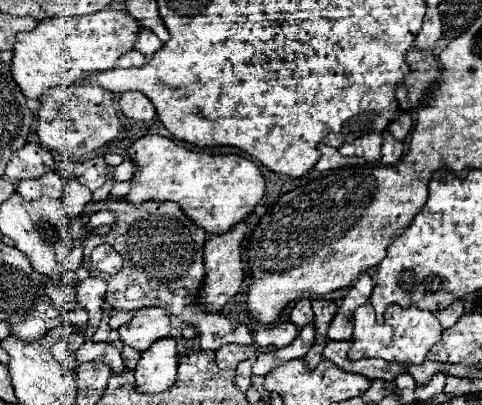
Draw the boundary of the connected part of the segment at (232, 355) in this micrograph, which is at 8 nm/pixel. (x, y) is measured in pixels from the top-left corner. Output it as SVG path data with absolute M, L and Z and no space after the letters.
M226 344L216 350L216 364L220 368L236 368L238 362L254 356L258 352L256 346L242 346L242 344Z

